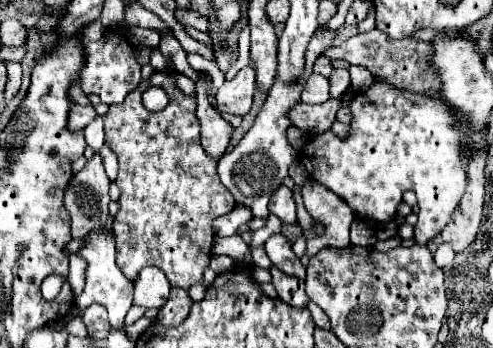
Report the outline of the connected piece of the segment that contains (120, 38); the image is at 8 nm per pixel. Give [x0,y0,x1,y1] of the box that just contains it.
[80,29,140,105]

